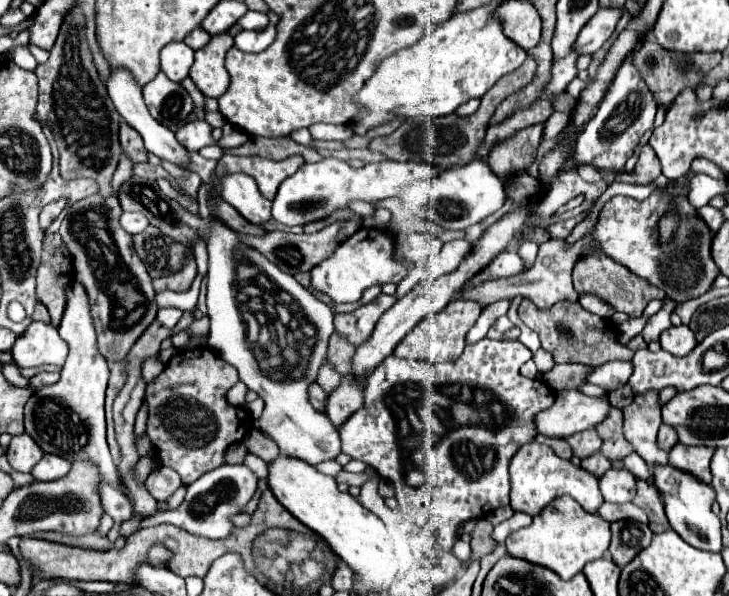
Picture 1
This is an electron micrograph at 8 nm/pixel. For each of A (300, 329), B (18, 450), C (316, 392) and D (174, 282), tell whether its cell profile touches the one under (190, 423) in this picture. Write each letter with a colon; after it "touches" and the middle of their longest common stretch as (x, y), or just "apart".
A: touches (224, 360)
B: apart
C: apart
D: apart

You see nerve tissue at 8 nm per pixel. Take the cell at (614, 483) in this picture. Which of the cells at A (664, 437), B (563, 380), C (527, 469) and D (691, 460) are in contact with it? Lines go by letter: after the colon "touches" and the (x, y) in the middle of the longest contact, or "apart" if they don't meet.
A: apart
B: apart
C: touches (600, 490)
D: apart

